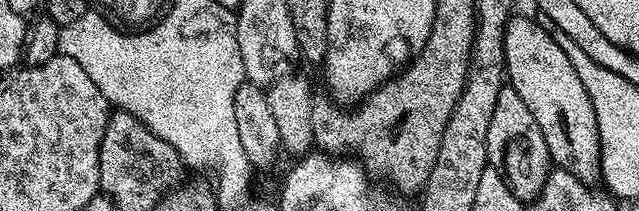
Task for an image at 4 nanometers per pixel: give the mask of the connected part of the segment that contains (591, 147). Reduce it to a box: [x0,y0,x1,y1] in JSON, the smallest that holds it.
[506,16,601,183]

